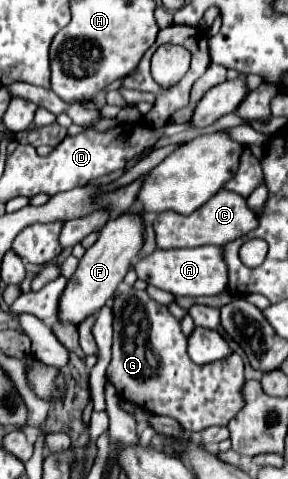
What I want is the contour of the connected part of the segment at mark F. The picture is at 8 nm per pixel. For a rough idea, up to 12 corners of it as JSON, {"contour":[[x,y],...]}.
{"contour":[[139,215],[101,229],[63,289],[59,321],[81,325],[115,295],[143,245]]}

